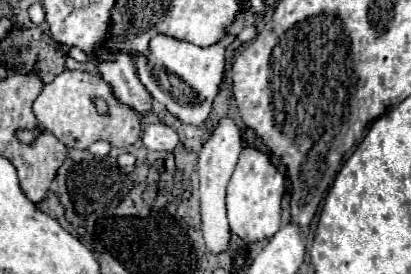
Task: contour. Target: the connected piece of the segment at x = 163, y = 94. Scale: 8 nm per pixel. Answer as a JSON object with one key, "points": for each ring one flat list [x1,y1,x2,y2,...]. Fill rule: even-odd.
{"points":[[226,34,218,44,210,48,200,48,196,44,176,40,170,36,154,36,150,42,150,56,138,56,136,68,138,78,152,94,152,98,162,104,172,116,176,116,184,124,204,126,212,112,212,102,220,90,226,66,226,48,232,44,234,36]]}

